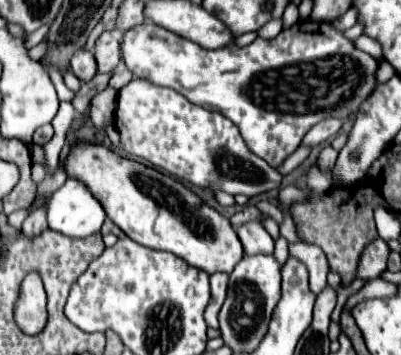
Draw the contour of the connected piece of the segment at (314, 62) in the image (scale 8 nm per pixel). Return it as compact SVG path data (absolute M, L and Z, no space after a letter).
M304 21L292 25L282 31L276 39L264 41L256 39L248 47L236 47L234 43L224 49L202 49L200 45L174 35L154 23L142 23L142 27L132 27L122 37L122 59L134 77L146 79L152 85L162 85L178 91L194 105L220 111L228 117L242 133L242 139L260 159L268 161L270 167L278 169L288 155L292 155L302 143L304 135L312 125L322 121L328 115L338 115L348 119L358 111L358 105L374 91L376 81L374 73L378 63L368 53L362 53L354 47L350 39L346 39L340 31L336 31L330 23L312 23Z

